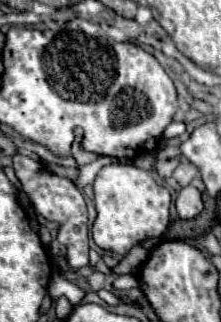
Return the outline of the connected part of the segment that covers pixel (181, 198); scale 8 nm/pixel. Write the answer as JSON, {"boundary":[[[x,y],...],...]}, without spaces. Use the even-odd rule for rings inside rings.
{"boundary":[[[193,185],[183,187],[183,189],[177,193],[175,209],[177,209],[177,215],[179,215],[181,219],[193,219],[193,217],[197,217],[197,215],[201,213],[201,209],[203,209],[201,193],[199,193]]]}

